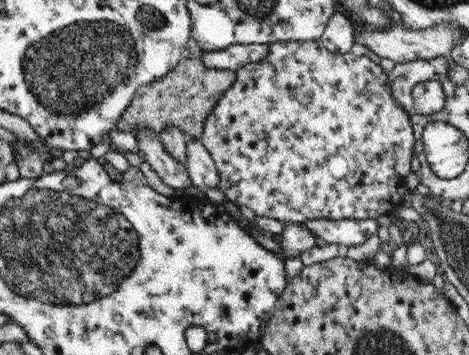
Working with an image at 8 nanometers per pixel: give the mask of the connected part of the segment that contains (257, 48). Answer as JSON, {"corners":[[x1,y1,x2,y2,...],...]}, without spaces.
{"corners":[[269,44,230,45,227,49,215,52,202,52,203,64,208,69,224,69,235,71,248,65,263,60,269,52]]}

